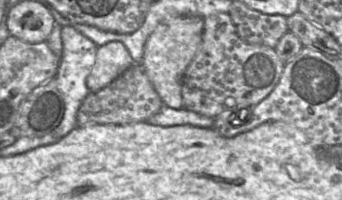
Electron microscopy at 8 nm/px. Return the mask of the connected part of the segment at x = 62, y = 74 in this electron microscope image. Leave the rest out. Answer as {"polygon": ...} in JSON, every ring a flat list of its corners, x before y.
{"polygon":[[63,26,61,30,61,39,62,39,62,55,60,58,60,63,58,66,58,71,56,73,55,79,56,83,58,86,58,89,60,90,62,94,62,98,64,101,64,115,63,118,60,122,60,124,50,133,43,135,43,136,37,136,39,137,44,137,46,136,46,141,45,143,40,143,40,145,51,145,59,140,61,140,63,137,65,137,70,131,72,131,75,127,77,127,77,112,85,99,85,97,89,94,89,89,86,84,86,78,89,75,95,59,96,59,96,53,97,53,97,48,98,46,89,38,78,32,75,28,72,26]]}

